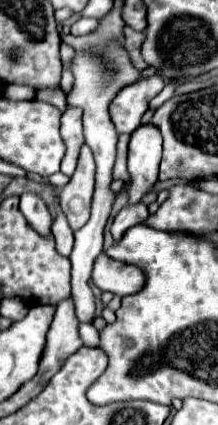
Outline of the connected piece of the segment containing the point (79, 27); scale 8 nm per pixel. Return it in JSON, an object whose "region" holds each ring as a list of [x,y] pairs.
{"region":[[[81,18],[81,20],[77,20],[73,26],[71,26],[71,34],[73,36],[83,36],[83,34],[89,34],[89,32],[93,32],[95,28],[97,28],[97,20],[95,18]]]}

